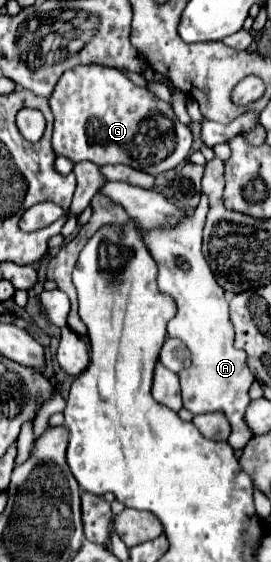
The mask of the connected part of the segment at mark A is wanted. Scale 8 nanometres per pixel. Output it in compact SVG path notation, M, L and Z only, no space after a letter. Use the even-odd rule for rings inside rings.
M202 193L196 211L172 229L144 231L144 241L154 261L158 263L158 287L174 297L178 313L168 323L168 337L184 341L192 353L192 365L178 373L182 385L182 401L194 415L224 411L232 433L228 443L232 447L244 447L252 439L252 431L244 421L246 407L250 403L248 389L254 383L252 371L246 363L246 353L234 347L234 329L228 313L228 297L220 289L216 275L202 255L202 227L208 213L208 195Z

